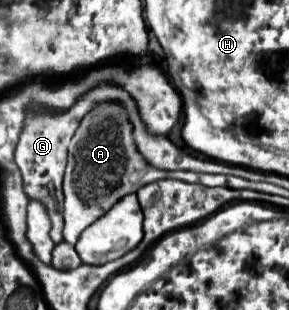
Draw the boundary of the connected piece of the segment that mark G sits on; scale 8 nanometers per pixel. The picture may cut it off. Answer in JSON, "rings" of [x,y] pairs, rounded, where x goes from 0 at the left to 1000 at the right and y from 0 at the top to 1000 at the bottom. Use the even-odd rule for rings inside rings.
{"rings":[[[353,265],[332,284],[311,284],[304,297],[291,297],[284,310],[270,310],[263,335],[221,361],[187,361],[173,348],[145,355],[131,374],[111,381],[111,394],[83,400],[83,419],[69,432],[69,458],[55,471],[55,529],[76,555],[83,594],[90,594],[90,626],[104,639],[145,645],[173,684],[180,703],[180,742],[173,761],[187,774],[187,787],[215,781],[215,742],[201,742],[201,710],[208,710],[208,684],[215,684],[215,658],[221,658],[221,626],[215,626],[215,574],[221,574],[221,548],[228,548],[228,490],[235,490],[235,465],[242,445],[256,439],[284,374],[298,374],[298,361],[311,361],[311,348],[339,329],[339,323],[415,323],[436,310],[450,310],[422,277],[388,271],[388,265]]]}

